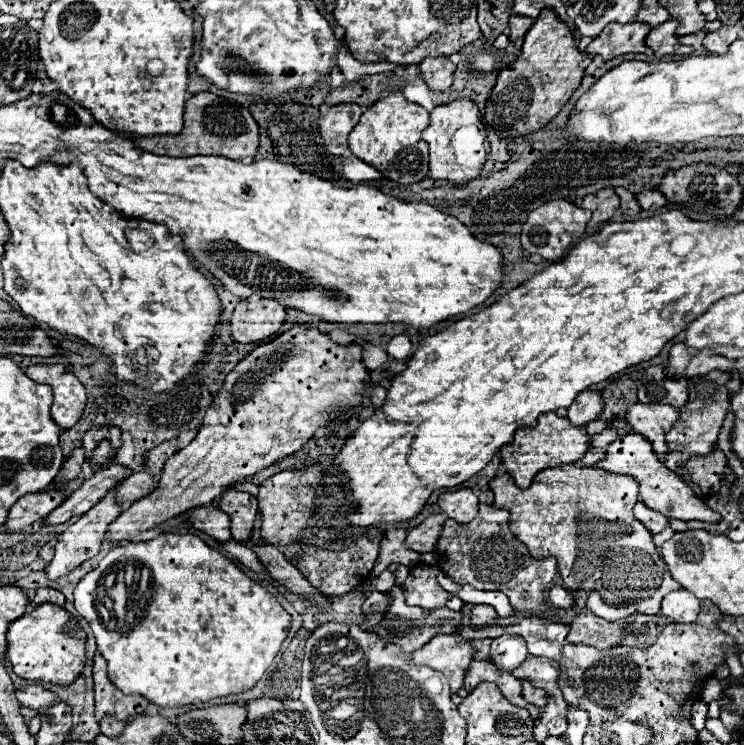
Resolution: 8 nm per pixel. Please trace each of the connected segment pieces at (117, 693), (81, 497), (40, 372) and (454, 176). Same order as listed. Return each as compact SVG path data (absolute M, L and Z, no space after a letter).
M97 652L93 658L93 680L95 680L95 718L111 714L119 720L129 720L135 714L141 714L147 708L147 700L137 694L123 694L119 688L113 688L107 678L105 658Z
M109 464L101 472L93 474L71 494L71 498L67 498L45 518L45 524L61 524L73 516L85 514L93 504L97 504L99 498L107 494L109 488L113 488L119 482L119 472L123 472L123 466Z
M33 364L27 368L27 376L53 388L51 416L61 428L71 428L81 418L87 394L69 364Z
M469 98L435 108L431 112L431 124L423 130L423 140L429 144L429 176L433 180L467 184L469 180L481 174L481 168L489 158L489 140L485 134L485 124L481 120L477 104Z

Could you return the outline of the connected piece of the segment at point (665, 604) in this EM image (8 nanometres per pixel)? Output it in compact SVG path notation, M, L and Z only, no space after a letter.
M685 588L669 592L661 602L661 614L671 622L695 622L699 610L699 600Z

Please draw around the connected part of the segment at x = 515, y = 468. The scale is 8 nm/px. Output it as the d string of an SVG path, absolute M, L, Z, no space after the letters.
M549 412L545 416L539 416L537 426L519 428L515 432L513 442L501 446L501 462L507 474L513 474L515 484L525 490L531 486L531 480L537 472L549 466L563 466L563 464L581 460L583 454L589 450L589 444L591 440L587 438L587 432L583 426L573 426L567 418L557 416L555 412Z

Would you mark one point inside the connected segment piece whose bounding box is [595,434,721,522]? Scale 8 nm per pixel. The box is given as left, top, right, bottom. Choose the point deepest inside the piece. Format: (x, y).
(662, 490)

